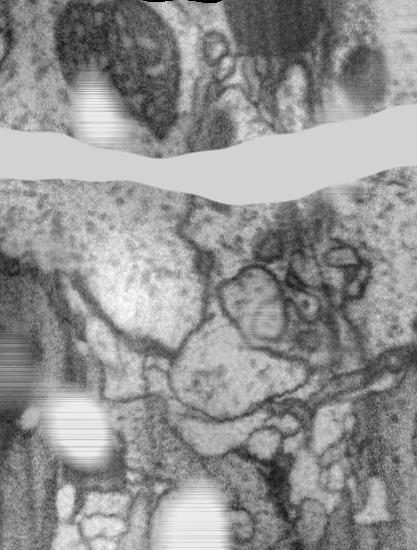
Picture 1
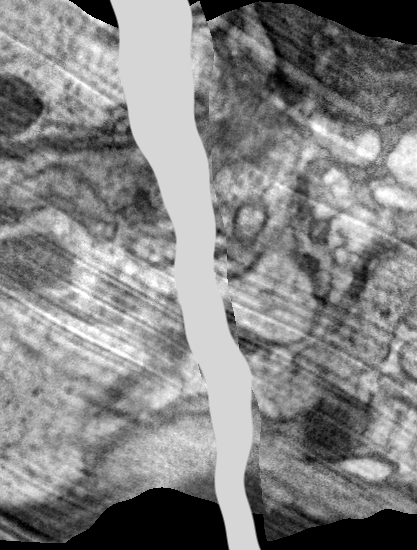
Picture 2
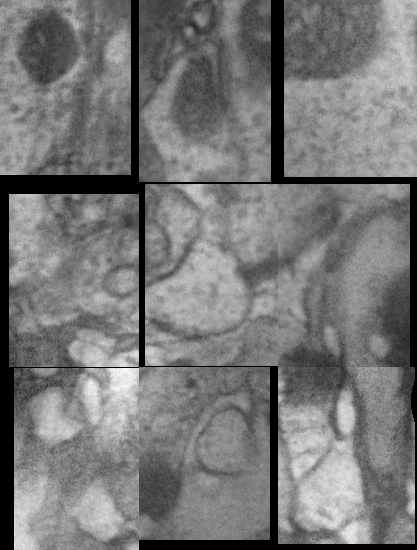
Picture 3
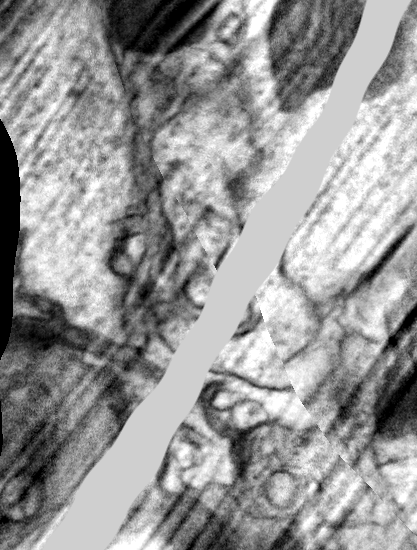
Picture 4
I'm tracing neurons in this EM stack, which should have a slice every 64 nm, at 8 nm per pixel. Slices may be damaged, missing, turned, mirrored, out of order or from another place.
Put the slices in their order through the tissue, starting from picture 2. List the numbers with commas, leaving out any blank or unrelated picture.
2, 3, 1, 4

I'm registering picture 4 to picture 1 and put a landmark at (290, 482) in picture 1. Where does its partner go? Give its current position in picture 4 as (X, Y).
(228, 450)

